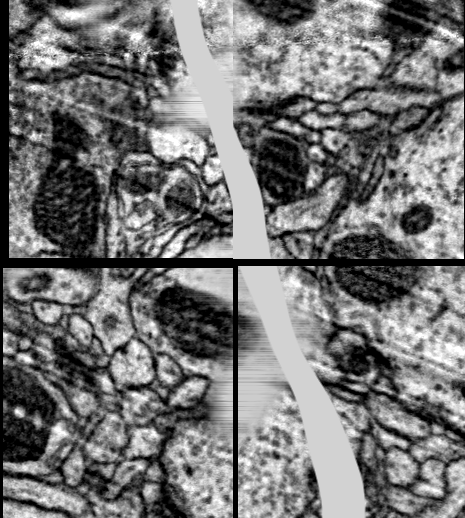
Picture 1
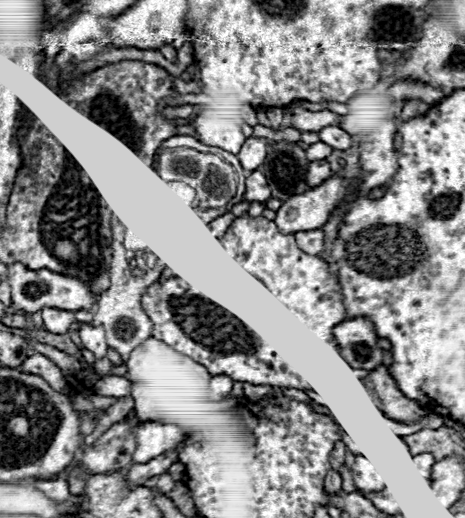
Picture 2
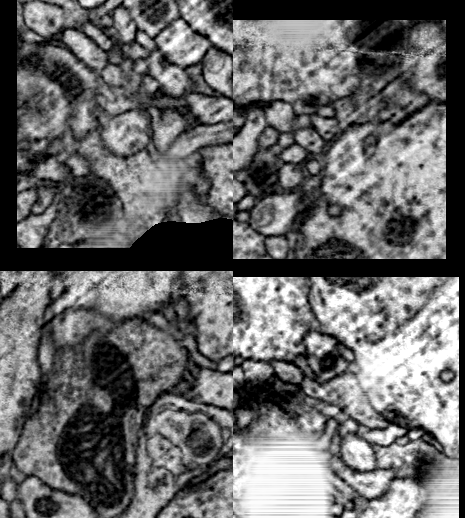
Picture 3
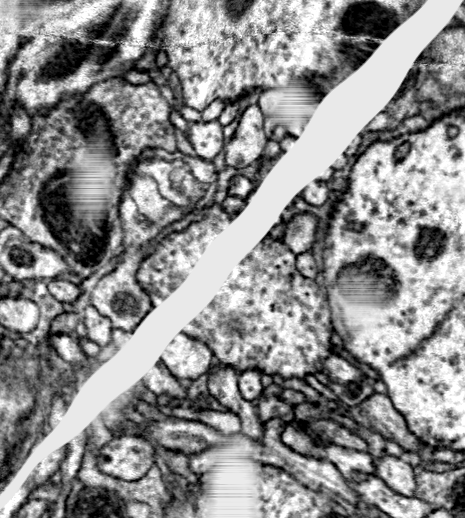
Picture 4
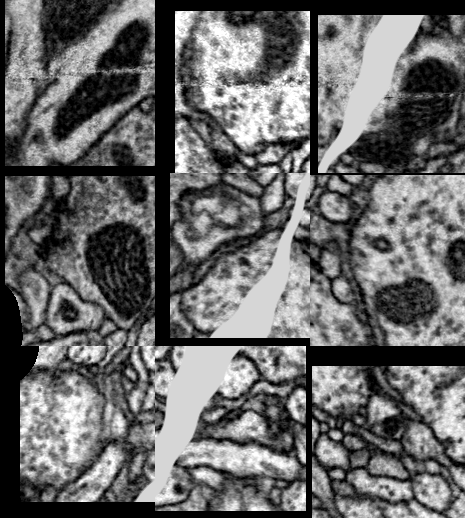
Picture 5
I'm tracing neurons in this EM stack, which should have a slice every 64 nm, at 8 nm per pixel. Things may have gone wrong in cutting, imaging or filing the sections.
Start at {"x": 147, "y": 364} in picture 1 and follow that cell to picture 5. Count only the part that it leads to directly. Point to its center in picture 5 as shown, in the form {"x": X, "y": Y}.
{"x": 231, "y": 375}

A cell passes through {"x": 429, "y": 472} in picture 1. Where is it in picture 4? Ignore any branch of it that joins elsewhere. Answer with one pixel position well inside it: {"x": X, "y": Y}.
{"x": 409, "y": 511}

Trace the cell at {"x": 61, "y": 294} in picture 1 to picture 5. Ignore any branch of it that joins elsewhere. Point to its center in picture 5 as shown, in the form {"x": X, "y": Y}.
{"x": 67, "y": 313}

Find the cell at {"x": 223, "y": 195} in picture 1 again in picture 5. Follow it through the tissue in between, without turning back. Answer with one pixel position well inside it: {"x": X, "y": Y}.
{"x": 307, "y": 218}

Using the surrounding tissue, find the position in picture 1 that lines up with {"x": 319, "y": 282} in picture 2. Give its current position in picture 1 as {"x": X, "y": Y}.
{"x": 308, "y": 296}

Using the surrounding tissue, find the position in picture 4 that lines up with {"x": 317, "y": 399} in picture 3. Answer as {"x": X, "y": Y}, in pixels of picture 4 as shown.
{"x": 351, "y": 423}

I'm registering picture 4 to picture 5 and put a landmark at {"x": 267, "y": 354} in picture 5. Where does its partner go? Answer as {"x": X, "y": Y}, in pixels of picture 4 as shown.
{"x": 226, "y": 332}

